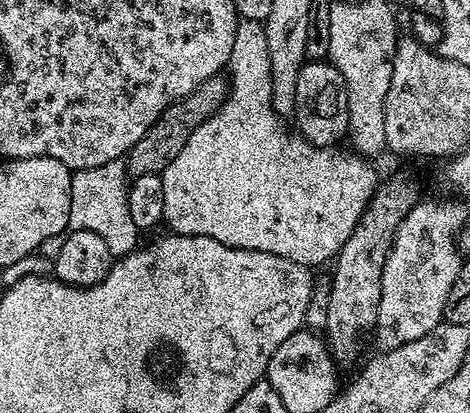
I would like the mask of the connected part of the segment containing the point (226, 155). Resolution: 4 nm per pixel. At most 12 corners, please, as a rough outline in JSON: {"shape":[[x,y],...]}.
{"shape":[[264,23],[160,173],[164,223],[306,266],[379,187],[285,129]]}

